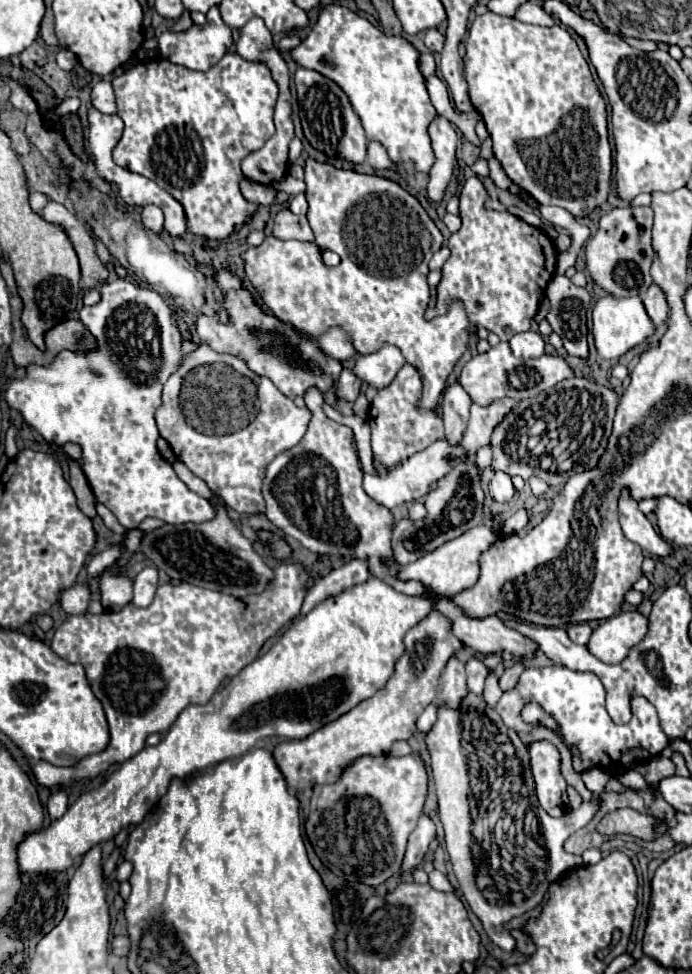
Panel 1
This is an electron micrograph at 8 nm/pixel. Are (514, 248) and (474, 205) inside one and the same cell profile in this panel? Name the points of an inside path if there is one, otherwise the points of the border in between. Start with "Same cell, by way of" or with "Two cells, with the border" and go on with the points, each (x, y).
Same cell, by way of (501, 243), (497, 235)

